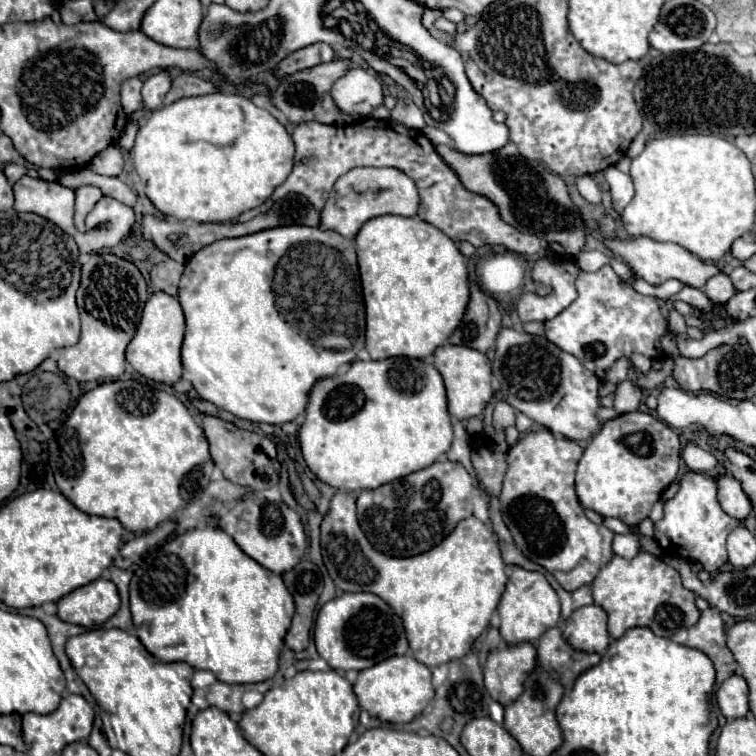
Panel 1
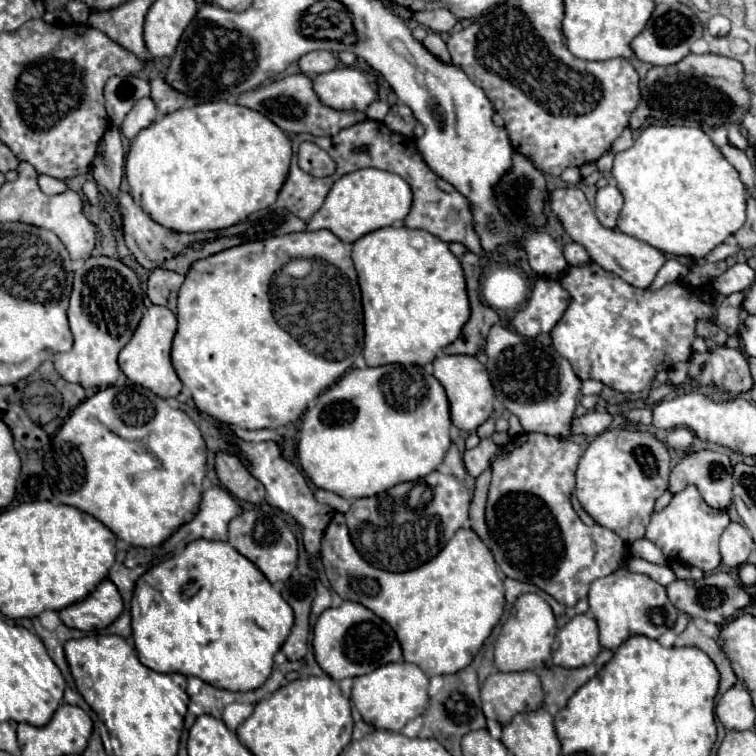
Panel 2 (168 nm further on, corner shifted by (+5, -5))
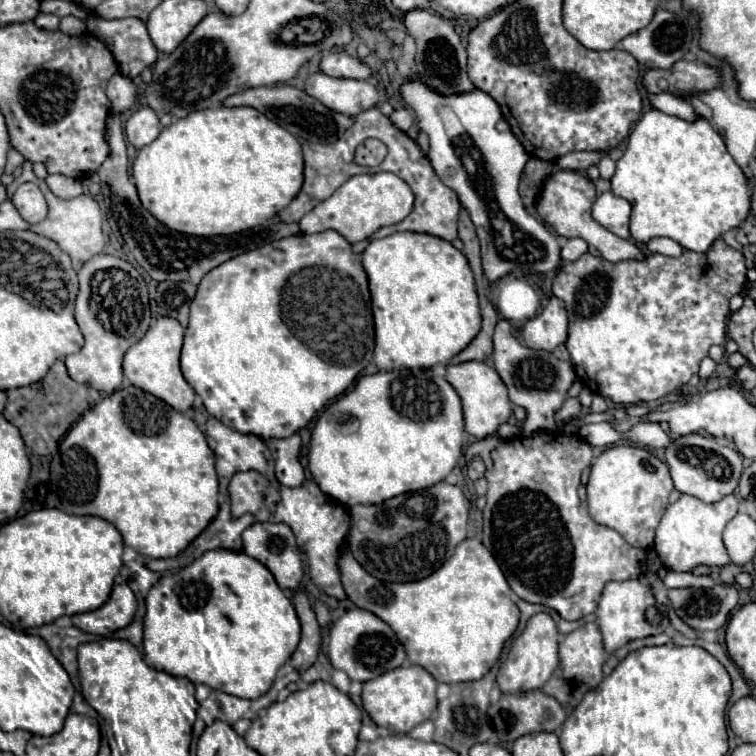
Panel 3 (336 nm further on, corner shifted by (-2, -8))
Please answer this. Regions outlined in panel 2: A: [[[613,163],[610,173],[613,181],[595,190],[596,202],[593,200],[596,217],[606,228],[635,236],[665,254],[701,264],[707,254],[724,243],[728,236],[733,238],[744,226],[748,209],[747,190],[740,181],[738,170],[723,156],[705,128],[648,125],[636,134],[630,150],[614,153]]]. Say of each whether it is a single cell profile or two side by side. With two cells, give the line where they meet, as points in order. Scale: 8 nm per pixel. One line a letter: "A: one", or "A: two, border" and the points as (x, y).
A: two, border (613, 181), (623, 197), (623, 204), (617, 215), (615, 228)

